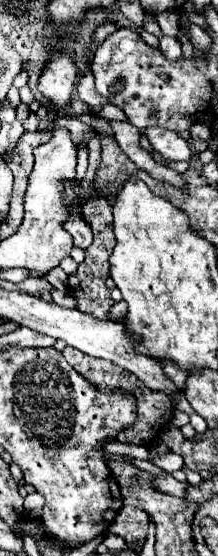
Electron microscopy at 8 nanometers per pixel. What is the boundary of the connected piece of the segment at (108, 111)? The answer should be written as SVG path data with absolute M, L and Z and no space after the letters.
M107 104L103 108L93 108L93 112L99 112L101 116L115 120L115 122L129 122L129 118L125 118L125 114L115 106L115 104Z

